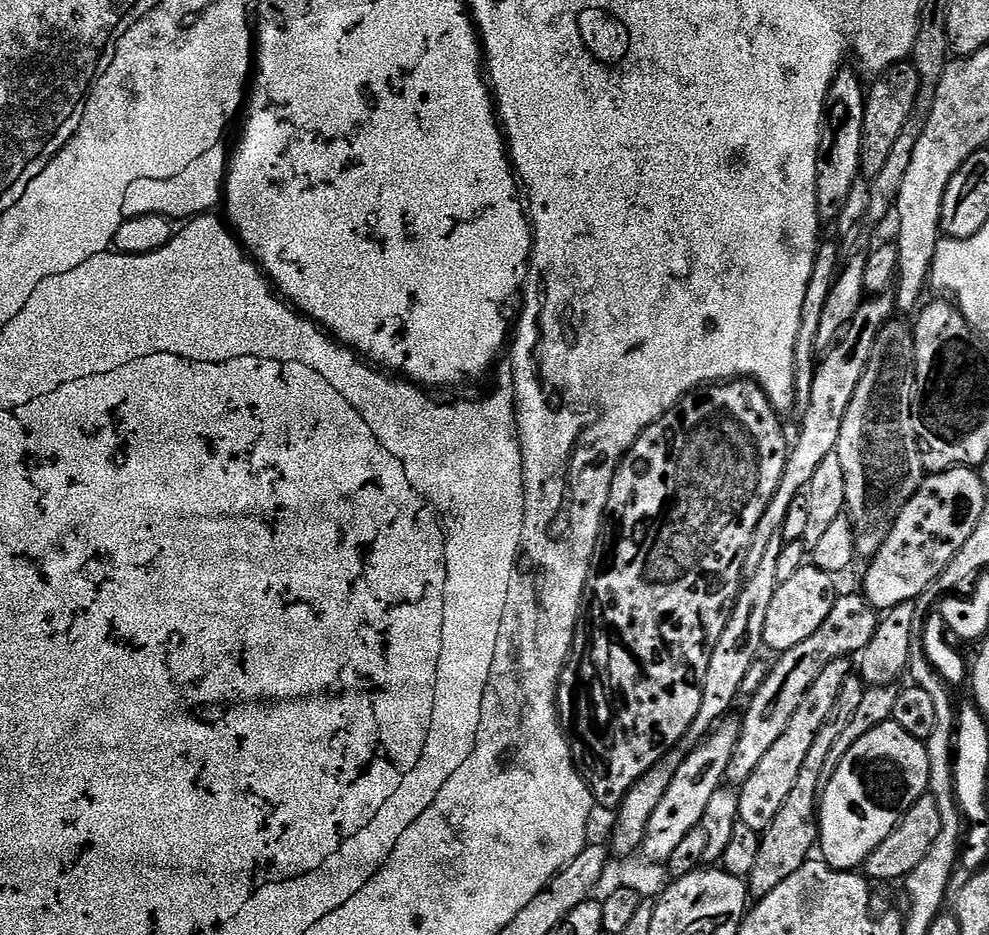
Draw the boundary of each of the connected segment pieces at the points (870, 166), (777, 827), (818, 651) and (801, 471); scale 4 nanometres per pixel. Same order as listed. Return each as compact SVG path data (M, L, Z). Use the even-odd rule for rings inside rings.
M910 62L891 64L889 68L882 69L873 80L876 81L870 84L864 98L866 114L862 118L860 174L864 178L876 176L882 170L898 134L902 134L902 126L906 126L910 114L916 108L920 89L920 79Z
M850 674L846 682L842 682L842 690L834 702L834 710L830 710L828 723L818 730L814 746L810 746L810 754L806 754L806 762L802 762L802 770L798 770L798 779L794 782L794 790L790 790L790 798L786 798L782 810L778 810L778 818L770 822L760 837L758 859L754 861L754 870L746 878L748 891L753 897L770 894L774 886L786 882L786 878L790 878L790 874L794 874L794 870L798 870L798 866L802 866L813 855L818 844L818 797L822 792L826 754L830 754L830 746L834 746L834 738L838 738L840 725L850 722L854 710L858 710L865 687L864 681L856 674Z
M837 595L832 602L830 614L826 614L826 622L806 638L806 642L798 642L790 650L779 653L768 670L768 677L762 682L759 690L753 693L748 700L748 709L742 712L740 733L738 734L738 746L734 746L734 754L726 766L725 781L729 785L739 786L754 774L758 762L774 746L774 742L782 736L782 730L794 718L794 710L802 702L806 690L826 670L826 666L835 660L855 657L864 647L866 642L874 636L878 613L870 607L863 595L840 596Z
M887 290L869 295L852 315L848 327L840 333L840 339L819 357L810 391L810 406L806 409L805 417L798 422L800 433L797 434L796 440L794 436L778 490L772 495L772 501L762 514L755 528L754 538L744 554L742 566L745 571L751 572L758 568L770 537L775 531L783 529L790 506L797 503L799 496L796 495L799 492L801 495L807 489L814 470L826 458L826 454L835 452L836 443L842 434L842 418L846 418L850 398L854 398L854 390L858 382L862 382L862 374L866 370L870 350L874 346L874 338L880 327L896 311L895 291Z

